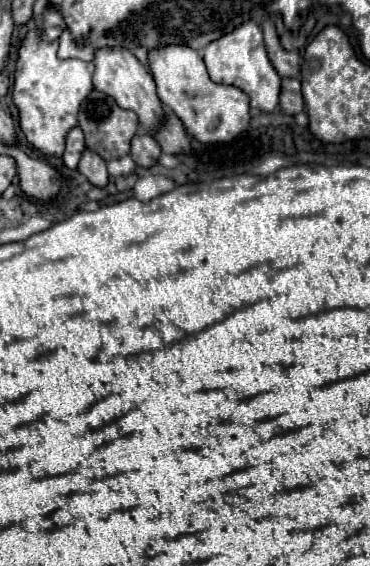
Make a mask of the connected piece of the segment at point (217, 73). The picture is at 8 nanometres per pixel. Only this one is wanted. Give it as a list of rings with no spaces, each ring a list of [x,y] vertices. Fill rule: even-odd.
[[[247,21],[239,27],[235,27],[231,33],[225,33],[223,37],[211,41],[203,49],[203,61],[207,65],[209,77],[215,83],[227,83],[235,85],[241,91],[245,91],[251,99],[251,107],[261,111],[273,111],[279,105],[279,91],[281,91],[281,77],[277,75],[275,67],[271,65],[265,45],[263,45],[263,33],[261,27],[253,21]]]

